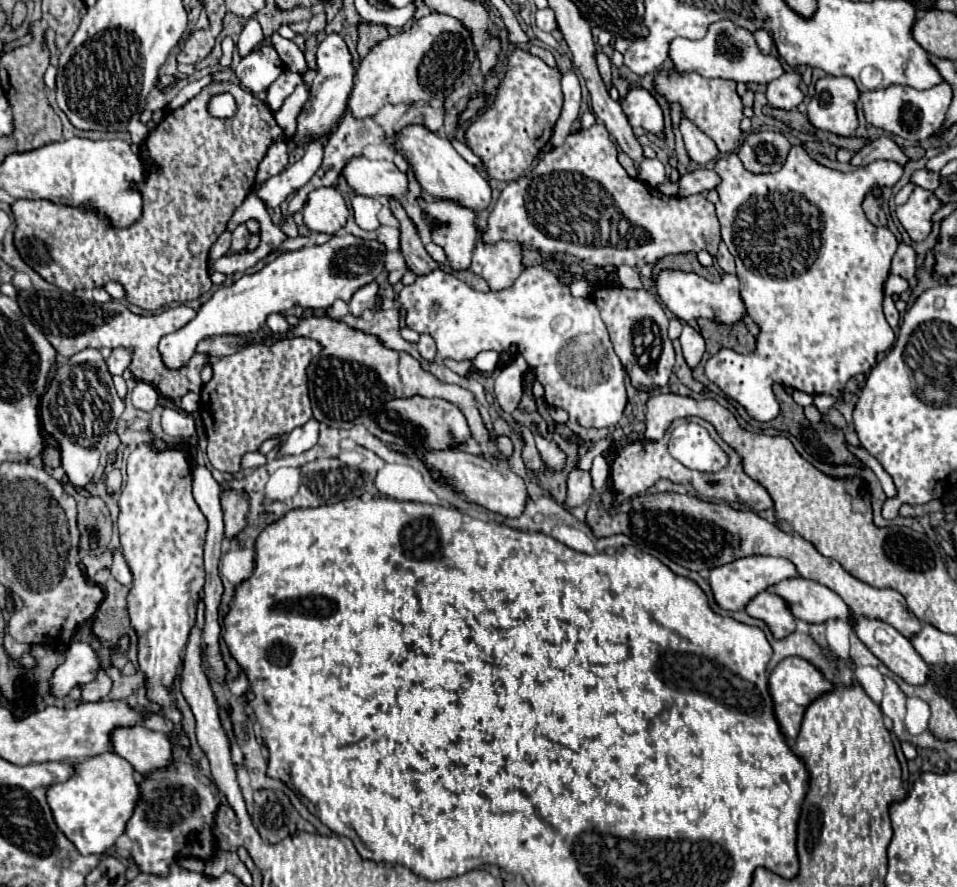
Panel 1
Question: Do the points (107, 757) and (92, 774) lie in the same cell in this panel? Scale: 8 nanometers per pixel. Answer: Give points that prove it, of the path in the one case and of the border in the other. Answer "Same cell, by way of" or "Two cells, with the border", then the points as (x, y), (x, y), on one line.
Same cell, by way of (98, 764)

